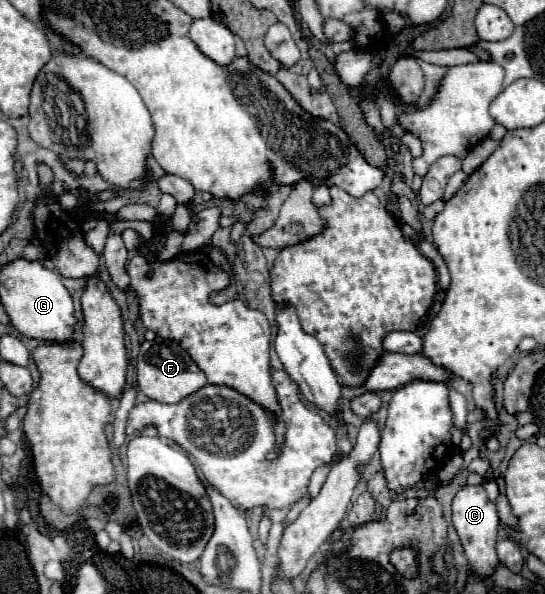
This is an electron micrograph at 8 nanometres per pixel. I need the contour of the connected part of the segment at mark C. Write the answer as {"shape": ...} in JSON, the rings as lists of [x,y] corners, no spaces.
{"shape":[[[464,486],[458,490],[452,502],[452,522],[462,540],[470,568],[480,576],[492,574],[494,566],[498,564],[498,558],[496,558],[498,512],[496,512],[496,504],[486,496],[486,490],[482,486]]]}

